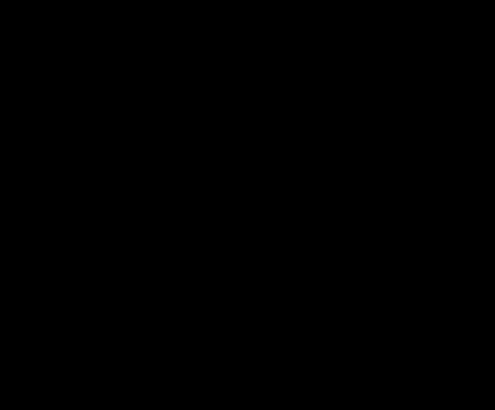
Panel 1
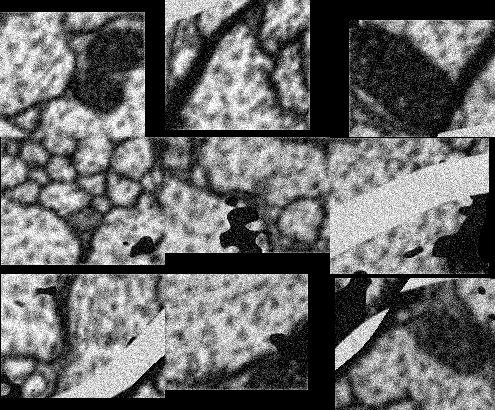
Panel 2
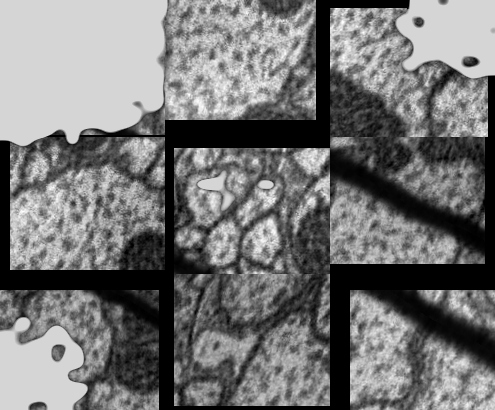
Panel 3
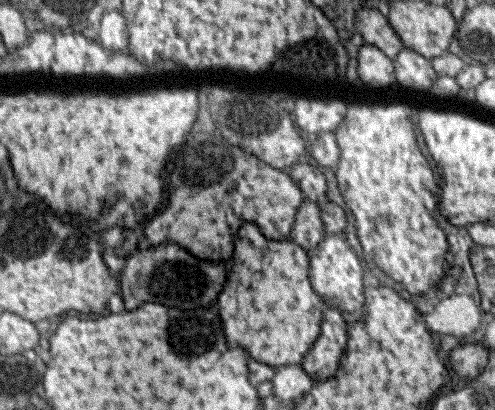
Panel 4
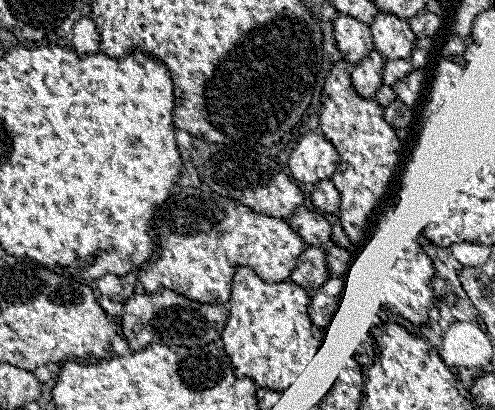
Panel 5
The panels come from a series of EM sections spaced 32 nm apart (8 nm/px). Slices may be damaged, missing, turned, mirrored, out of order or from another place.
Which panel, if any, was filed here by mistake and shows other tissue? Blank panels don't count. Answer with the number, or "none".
none

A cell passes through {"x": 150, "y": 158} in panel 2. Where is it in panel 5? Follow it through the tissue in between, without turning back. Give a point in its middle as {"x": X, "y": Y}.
{"x": 354, "y": 39}

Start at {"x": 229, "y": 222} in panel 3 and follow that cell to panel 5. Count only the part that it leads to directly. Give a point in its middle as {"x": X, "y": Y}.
{"x": 393, "y": 38}

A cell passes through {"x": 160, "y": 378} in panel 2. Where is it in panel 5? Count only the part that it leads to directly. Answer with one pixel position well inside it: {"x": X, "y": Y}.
{"x": 310, "y": 274}

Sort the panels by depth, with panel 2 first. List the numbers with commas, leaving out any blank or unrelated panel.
2, 3, 4, 5

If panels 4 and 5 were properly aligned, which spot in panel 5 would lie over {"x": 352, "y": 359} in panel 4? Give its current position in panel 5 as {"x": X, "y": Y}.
{"x": 372, "y": 400}

